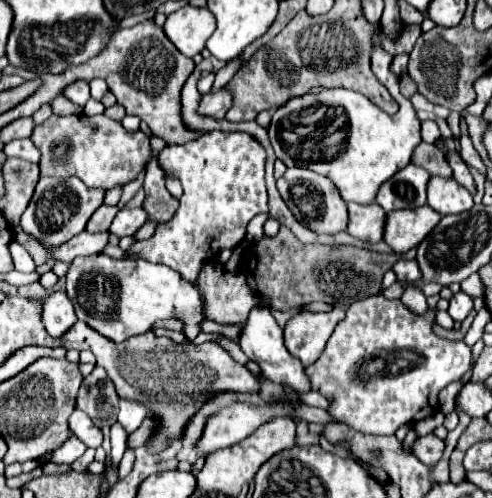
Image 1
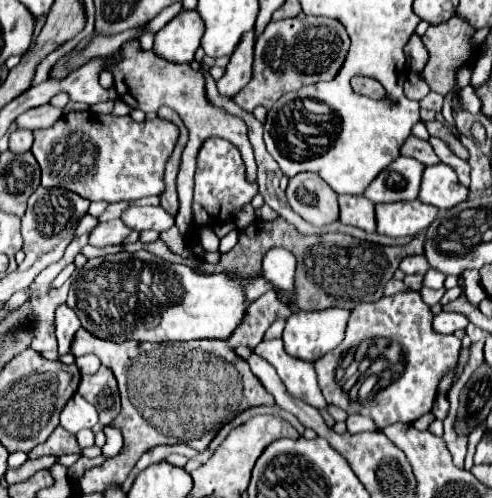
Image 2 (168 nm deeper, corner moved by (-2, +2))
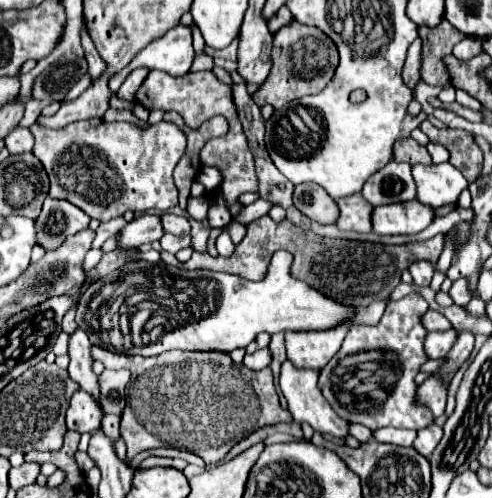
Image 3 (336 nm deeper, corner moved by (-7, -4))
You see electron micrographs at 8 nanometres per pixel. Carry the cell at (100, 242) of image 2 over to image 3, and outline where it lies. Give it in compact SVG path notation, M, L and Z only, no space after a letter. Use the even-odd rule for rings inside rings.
M144 214L126 224L126 228L120 232L120 246L138 248L146 242L156 242L162 236L164 236L164 228L160 226L160 216Z

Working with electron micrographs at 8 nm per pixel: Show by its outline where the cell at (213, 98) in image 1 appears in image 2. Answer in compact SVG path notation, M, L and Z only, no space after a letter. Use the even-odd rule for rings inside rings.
M251 30L243 36L241 44L233 52L233 56L225 68L223 78L217 80L217 88L219 88L219 92L223 92L223 96L233 98L251 80L253 46L255 46L255 38L253 38L253 30Z

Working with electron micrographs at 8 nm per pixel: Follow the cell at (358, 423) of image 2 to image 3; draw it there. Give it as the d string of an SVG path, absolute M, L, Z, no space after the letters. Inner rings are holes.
M380 428L374 432L376 442L388 442L398 446L412 446L417 436L417 431L412 429Z

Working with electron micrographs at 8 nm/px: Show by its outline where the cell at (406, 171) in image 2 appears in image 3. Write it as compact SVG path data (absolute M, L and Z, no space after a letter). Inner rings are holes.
M388 162L368 182L364 182L362 196L372 206L406 202L416 198L416 184L412 178L412 166L404 162Z

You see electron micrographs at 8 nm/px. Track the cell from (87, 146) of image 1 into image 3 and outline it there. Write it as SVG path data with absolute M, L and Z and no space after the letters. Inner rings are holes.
M94 118L86 122L72 122L58 130L32 124L30 132L34 134L34 140L36 140L32 154L44 164L50 176L50 198L68 200L80 210L84 210L90 218L108 222L112 218L122 216L126 210L166 212L178 204L178 190L174 186L172 172L184 154L186 136L170 122L158 122L142 130L128 122L104 122L104 120Z

